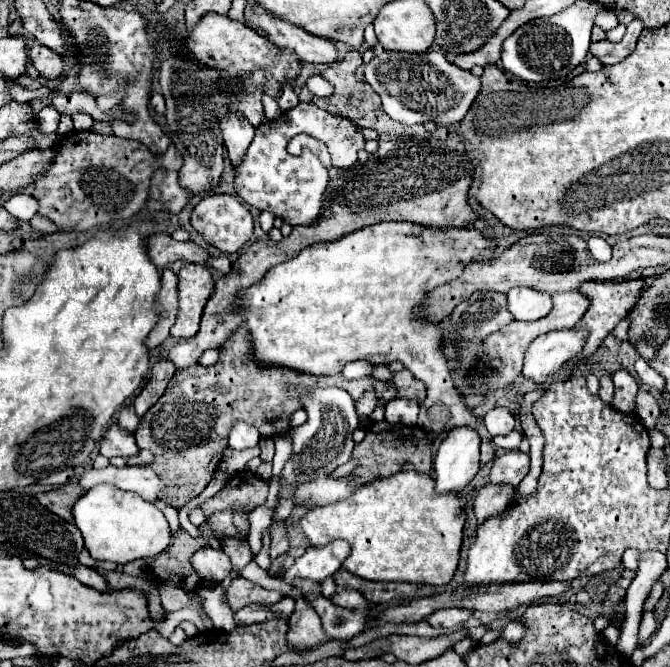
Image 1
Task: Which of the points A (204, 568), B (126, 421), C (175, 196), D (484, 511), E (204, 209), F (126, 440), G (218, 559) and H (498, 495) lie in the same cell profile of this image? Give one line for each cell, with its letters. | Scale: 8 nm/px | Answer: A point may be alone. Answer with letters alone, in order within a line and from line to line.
A G
B
C
D H
E
F

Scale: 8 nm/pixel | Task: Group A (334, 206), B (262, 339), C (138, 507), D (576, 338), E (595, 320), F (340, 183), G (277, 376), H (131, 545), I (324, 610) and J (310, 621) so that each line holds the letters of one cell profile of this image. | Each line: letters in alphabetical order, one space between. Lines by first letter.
A F
B
C H
D
E
G
I
J

